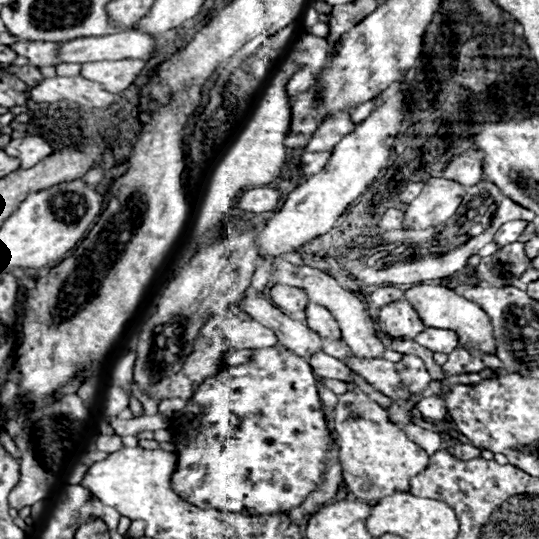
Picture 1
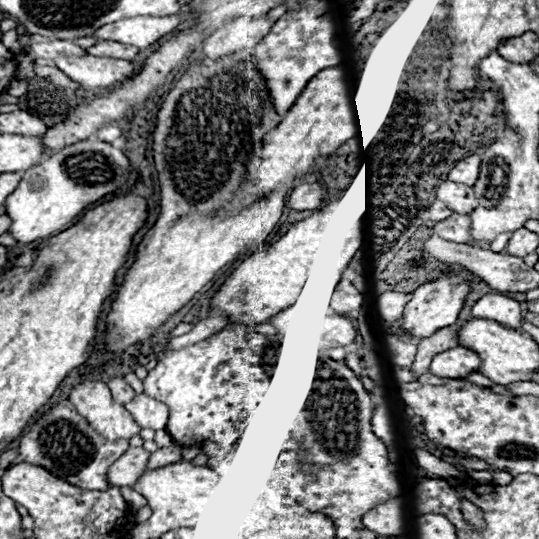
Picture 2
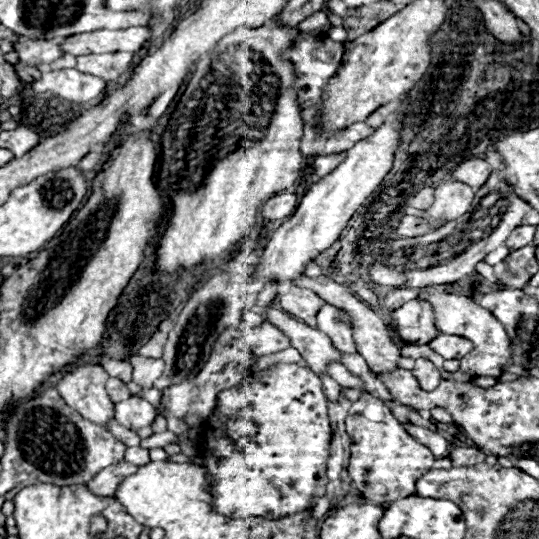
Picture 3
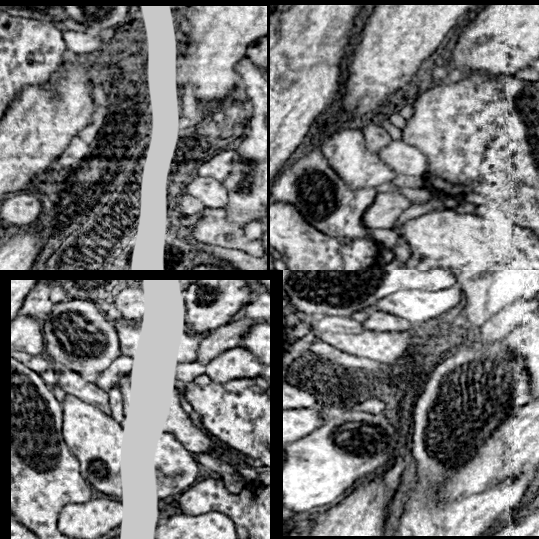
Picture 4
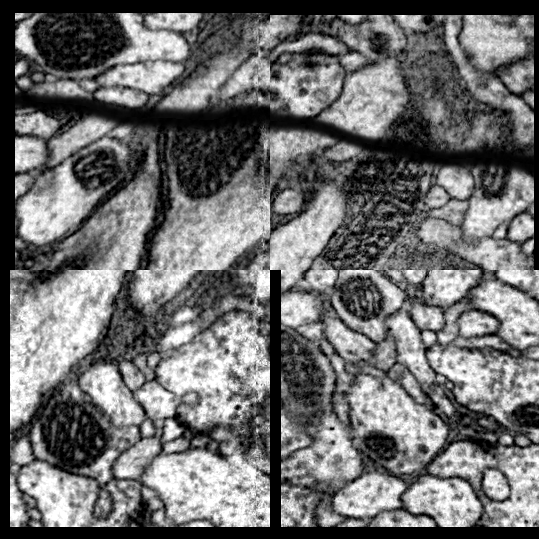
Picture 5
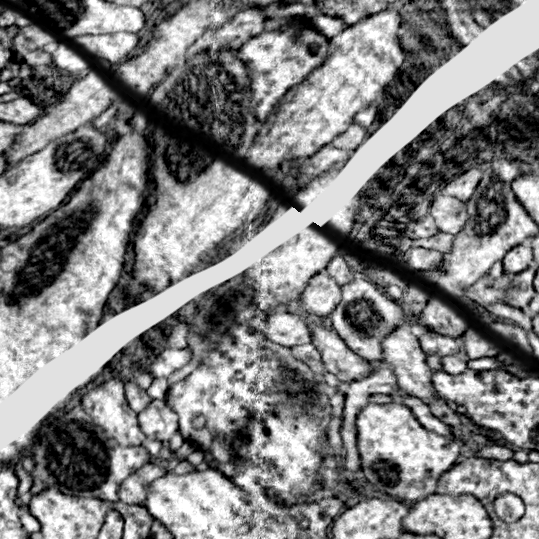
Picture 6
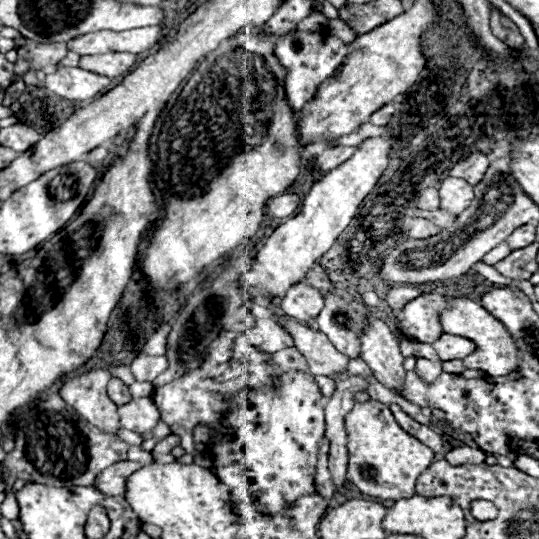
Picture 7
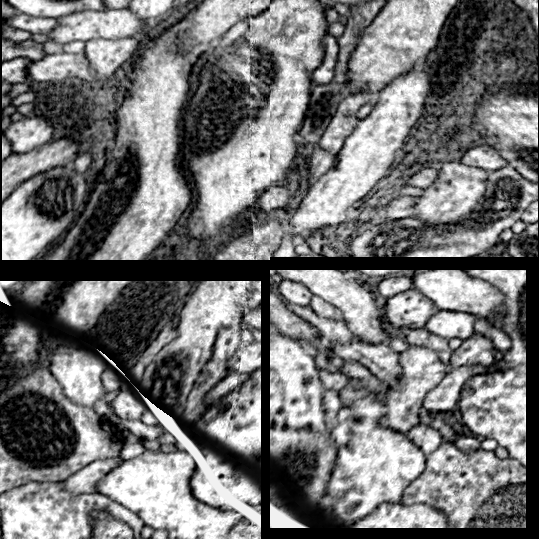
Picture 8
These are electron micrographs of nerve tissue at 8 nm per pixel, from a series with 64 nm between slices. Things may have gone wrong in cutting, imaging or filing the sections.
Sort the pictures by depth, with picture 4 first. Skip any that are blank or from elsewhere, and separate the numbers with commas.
4, 2, 5, 6, 7, 3, 1, 8

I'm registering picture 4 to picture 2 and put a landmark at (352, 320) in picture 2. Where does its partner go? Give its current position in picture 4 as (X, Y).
(39, 328)

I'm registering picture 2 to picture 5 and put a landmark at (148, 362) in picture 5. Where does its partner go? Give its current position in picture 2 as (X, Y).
(136, 374)

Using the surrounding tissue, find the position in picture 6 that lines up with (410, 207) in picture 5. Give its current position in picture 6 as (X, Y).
(405, 237)

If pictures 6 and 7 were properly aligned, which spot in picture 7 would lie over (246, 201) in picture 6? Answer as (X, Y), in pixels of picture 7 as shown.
(243, 225)

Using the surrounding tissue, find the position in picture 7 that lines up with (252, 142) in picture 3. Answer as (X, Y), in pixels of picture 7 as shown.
(252, 142)

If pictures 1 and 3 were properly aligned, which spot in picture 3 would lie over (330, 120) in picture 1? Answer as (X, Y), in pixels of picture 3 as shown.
(341, 126)

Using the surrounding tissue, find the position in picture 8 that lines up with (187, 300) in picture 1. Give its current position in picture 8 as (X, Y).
(203, 320)

